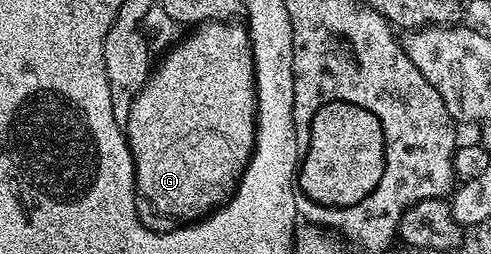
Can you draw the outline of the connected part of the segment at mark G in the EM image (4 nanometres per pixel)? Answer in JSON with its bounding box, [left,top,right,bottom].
[125,20,255,222]

